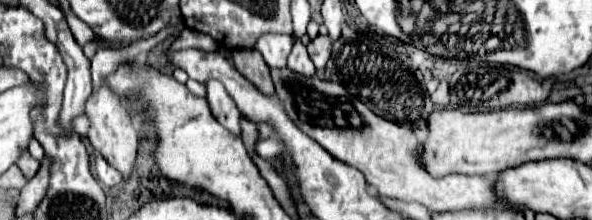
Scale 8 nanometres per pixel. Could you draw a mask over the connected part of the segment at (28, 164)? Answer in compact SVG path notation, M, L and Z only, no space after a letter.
M24 152L16 164L18 164L18 168L22 170L22 174L24 174L28 180L34 178L36 172L38 172L38 168L40 168L40 162L34 160L34 158L30 156L30 152Z

